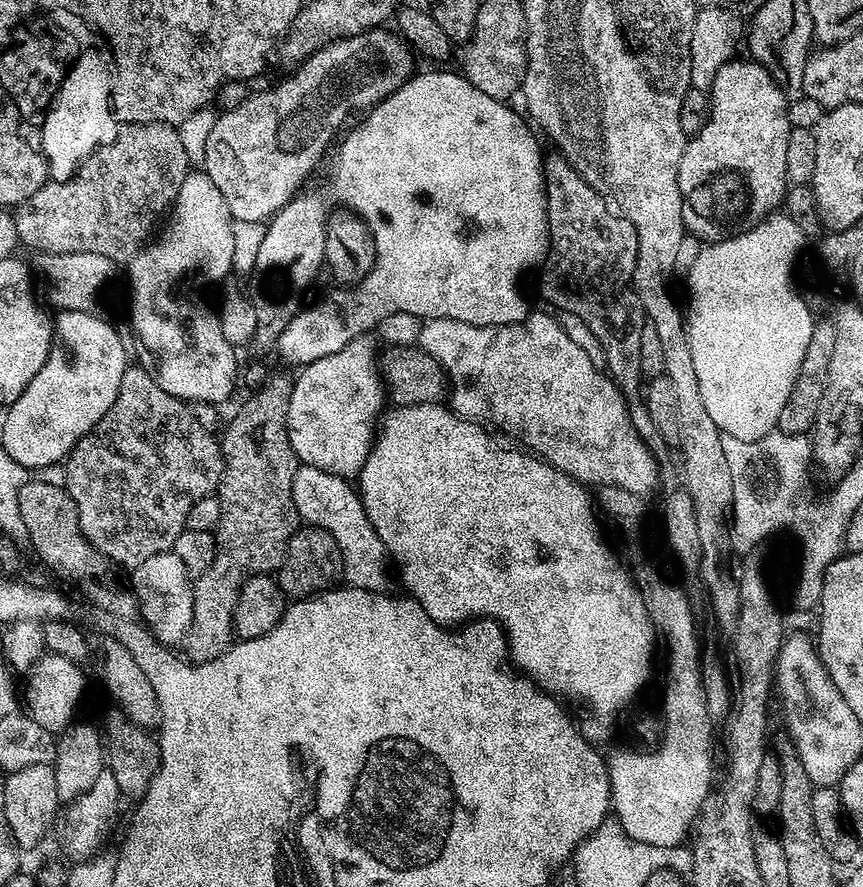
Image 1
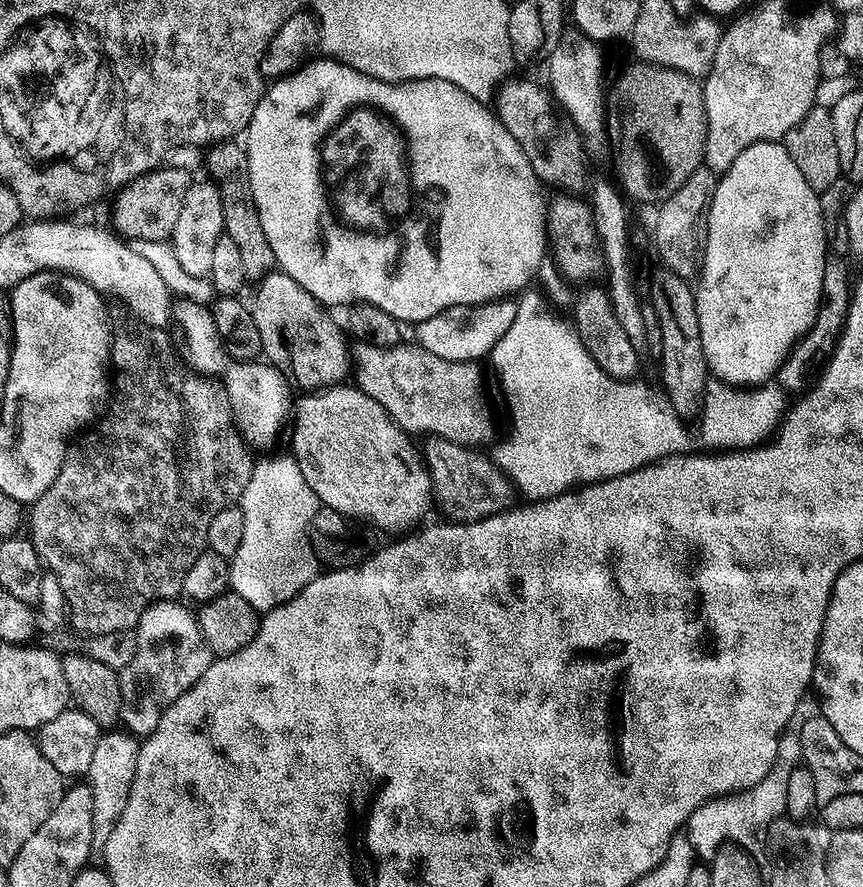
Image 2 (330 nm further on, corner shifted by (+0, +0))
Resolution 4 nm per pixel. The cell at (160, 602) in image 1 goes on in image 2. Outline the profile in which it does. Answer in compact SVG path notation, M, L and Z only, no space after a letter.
M157 600L149 604L137 621L134 631L137 644L131 663L140 676L144 676L144 692L132 696L132 705L121 707L123 727L137 738L146 738L158 726L160 714L172 701L190 690L206 674L212 664L214 653L200 632L199 619L176 600Z

